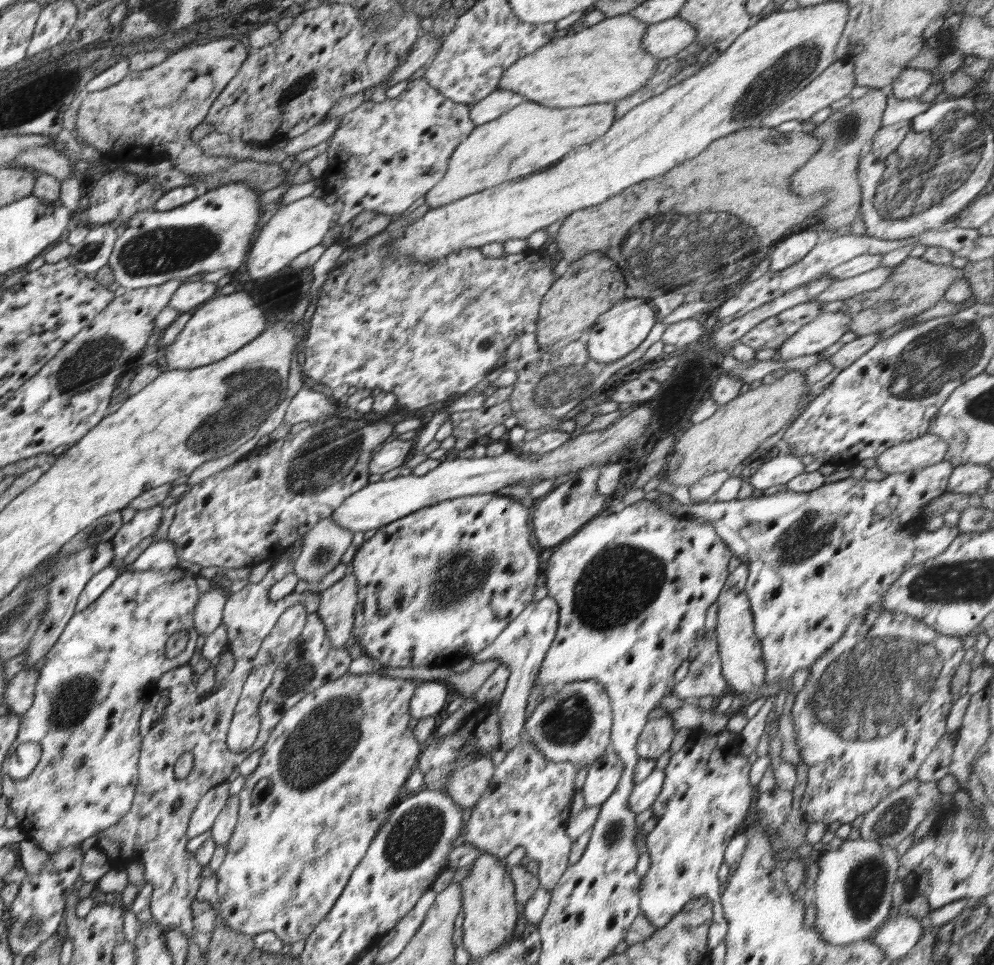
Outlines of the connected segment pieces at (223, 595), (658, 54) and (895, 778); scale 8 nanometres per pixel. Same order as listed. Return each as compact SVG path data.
M213 585L200 595L194 613L195 629L200 636L207 637L222 624L227 597L227 590L219 585Z
M678 15L648 24L641 46L654 58L665 59L679 53L695 40L695 28Z
M876 606L853 618L844 634L808 668L810 675L808 675L804 687L796 694L791 712L794 746L798 748L802 762L808 766L808 782L806 782L806 790L804 790L804 796L800 802L800 810L810 822L824 822L824 824L830 825L839 820L840 824L851 824L857 816L870 812L896 788L916 779L918 768L922 766L926 756L930 756L930 752L936 748L940 738L946 734L948 714L950 714L951 704L955 699L951 692L951 680L958 667L963 663L965 653L962 648L963 638L940 634L934 629L926 628L926 625L914 617L909 617L906 613L889 611Z

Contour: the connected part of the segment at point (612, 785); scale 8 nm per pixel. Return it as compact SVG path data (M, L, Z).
M611 749L588 767L582 790L586 807L602 806L618 786L624 764Z

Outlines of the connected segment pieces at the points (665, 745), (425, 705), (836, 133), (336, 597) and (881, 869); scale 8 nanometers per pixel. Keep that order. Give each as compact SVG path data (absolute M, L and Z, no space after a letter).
M670 716L650 719L636 741L636 754L642 759L658 759L668 750L676 736L674 720Z
M444 681L418 682L409 702L409 714L414 719L426 719L438 715L446 706L447 683Z
M870 89L861 98L852 99L851 102L838 110L834 109L831 116L824 122L817 124L810 132L814 138L821 140L818 158L810 158L802 170L794 172L794 178L790 178L794 194L810 196L814 192L832 190L834 198L824 206L826 214L818 214L818 229L835 230L839 235L851 232L854 219L862 214L861 210L861 186L858 182L857 170L862 154L871 147L873 136L882 127L881 120L887 105L889 92L883 89Z
M354 573L346 575L319 594L321 601L317 610L320 620L324 623L331 646L344 649L348 638L353 634L354 607L357 603L357 582Z
M846 839L836 850L818 854L819 873L815 882L816 909L814 928L826 942L835 945L870 940L889 919L892 908L892 888L897 876L896 846L881 846L877 840Z

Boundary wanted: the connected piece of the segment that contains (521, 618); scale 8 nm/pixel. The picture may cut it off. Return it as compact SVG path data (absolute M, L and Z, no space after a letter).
M551 596L532 602L483 651L472 655L475 663L495 660L506 665L509 677L503 695L498 701L500 722L500 751L508 753L524 737L528 696L535 684L544 657L553 643L559 625L559 606Z

